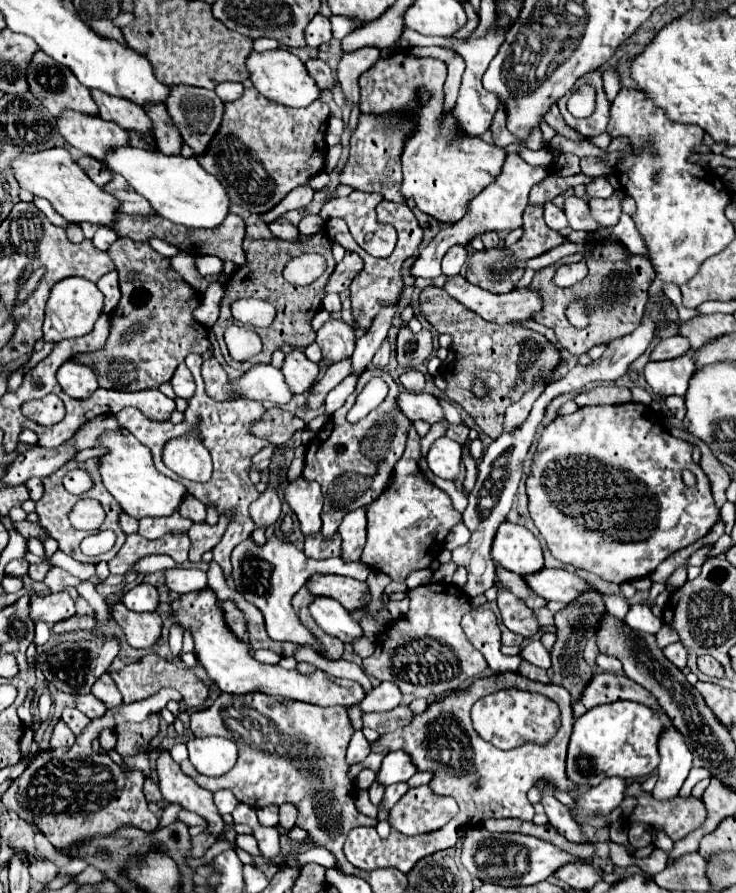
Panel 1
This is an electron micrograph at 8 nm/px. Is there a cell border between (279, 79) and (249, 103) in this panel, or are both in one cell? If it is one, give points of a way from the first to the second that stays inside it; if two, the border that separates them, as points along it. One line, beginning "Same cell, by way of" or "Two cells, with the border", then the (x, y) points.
Two cells, with the border (254, 86), (261, 95), (287, 107), (308, 107), (311, 103), (319, 100)

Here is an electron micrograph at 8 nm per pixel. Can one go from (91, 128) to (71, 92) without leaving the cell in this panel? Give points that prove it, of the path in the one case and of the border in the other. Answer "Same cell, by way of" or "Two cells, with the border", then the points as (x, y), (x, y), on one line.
Two cells, with the border (56, 118), (61, 118), (62, 114), (69, 111), (76, 111), (78, 114), (85, 114), (90, 116), (90, 118), (97, 118), (99, 116)

